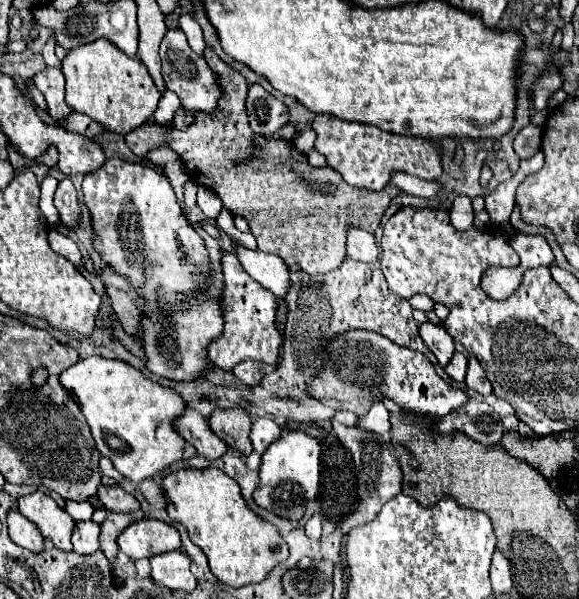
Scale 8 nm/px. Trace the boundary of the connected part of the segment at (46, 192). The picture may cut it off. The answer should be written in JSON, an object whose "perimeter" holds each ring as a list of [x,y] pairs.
{"perimeter":[[[45,176],[45,180],[41,182],[41,210],[47,216],[49,224],[59,224],[59,218],[55,216],[57,210],[53,206],[53,192],[55,192],[55,178],[53,176]]]}

